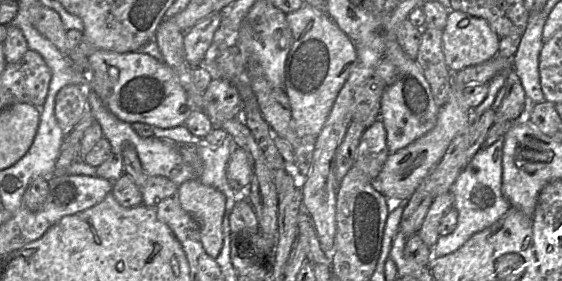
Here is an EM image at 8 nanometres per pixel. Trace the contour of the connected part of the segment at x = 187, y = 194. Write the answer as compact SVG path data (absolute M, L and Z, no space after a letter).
M190 179L178 186L181 207L200 227L201 243L205 252L216 259L223 246L222 221L226 197L212 186Z

